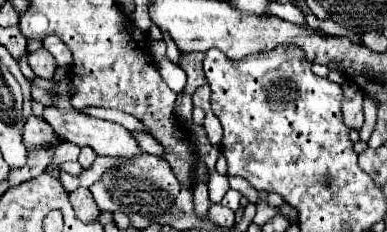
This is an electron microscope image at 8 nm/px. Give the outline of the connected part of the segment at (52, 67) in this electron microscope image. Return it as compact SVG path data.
M44 47L34 53L28 53L28 65L42 79L52 79L54 71L56 71L56 61Z

